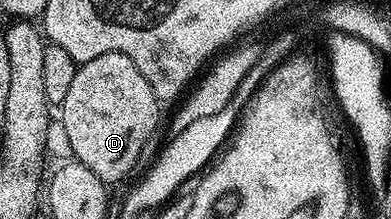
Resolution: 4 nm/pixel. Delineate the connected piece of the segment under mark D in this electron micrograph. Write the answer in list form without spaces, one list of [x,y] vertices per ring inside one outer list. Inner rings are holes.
[[[104,52],[100,56],[96,56],[96,60],[88,60],[79,65],[76,77],[68,88],[68,96],[64,96],[62,101],[60,113],[62,113],[62,130],[66,133],[66,142],[70,145],[71,152],[74,153],[71,155],[85,167],[97,170],[97,175],[102,182],[113,184],[113,182],[120,181],[121,178],[128,177],[130,169],[137,163],[139,164],[142,156],[138,153],[138,148],[141,147],[142,142],[145,142],[146,135],[154,128],[154,119],[160,116],[160,103],[154,95],[154,89],[148,84],[148,80],[144,80],[144,76],[140,76],[140,68],[136,68],[136,64],[132,64],[132,60],[128,60],[128,56],[124,56],[120,52]]]

